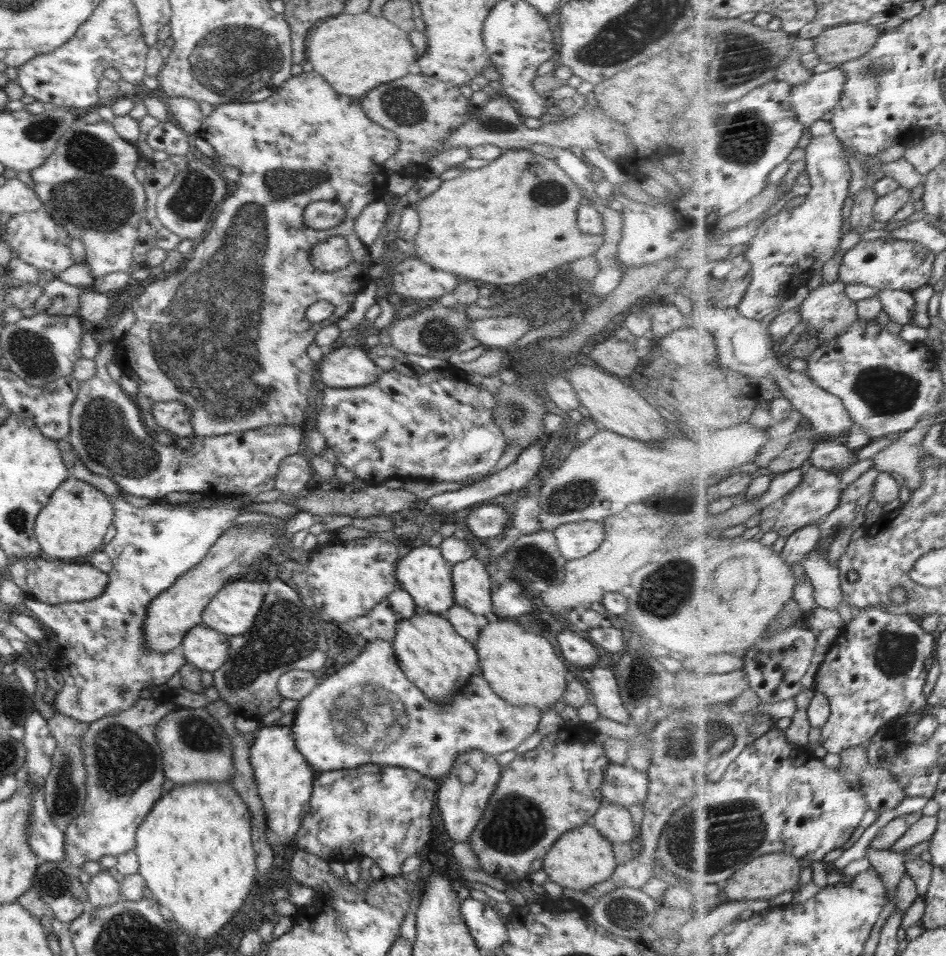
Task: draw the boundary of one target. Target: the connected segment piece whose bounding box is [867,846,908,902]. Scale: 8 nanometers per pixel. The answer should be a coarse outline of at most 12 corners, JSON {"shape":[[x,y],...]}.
{"shape":[[870,846],[867,858],[882,874],[889,902],[908,874],[906,856]]}

